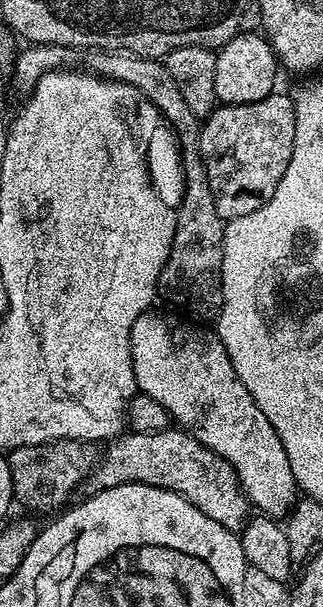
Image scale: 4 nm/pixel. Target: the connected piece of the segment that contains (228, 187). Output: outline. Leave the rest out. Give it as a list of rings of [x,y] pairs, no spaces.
[[[276,91],[257,103],[244,105],[219,105],[202,122],[199,131],[201,159],[205,163],[207,182],[213,191],[213,199],[217,203],[217,215],[224,222],[237,219],[241,215],[250,215],[257,211],[277,191],[277,183],[285,175],[285,167],[289,167],[289,159],[293,155],[293,139],[295,138],[295,103],[290,96]]]

